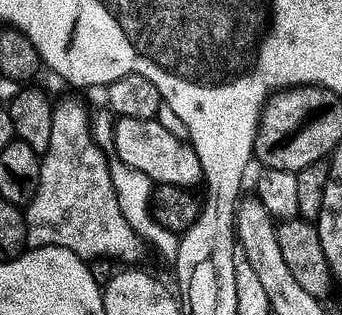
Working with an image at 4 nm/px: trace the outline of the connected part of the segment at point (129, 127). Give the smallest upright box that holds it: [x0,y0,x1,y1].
[116,119,204,188]

